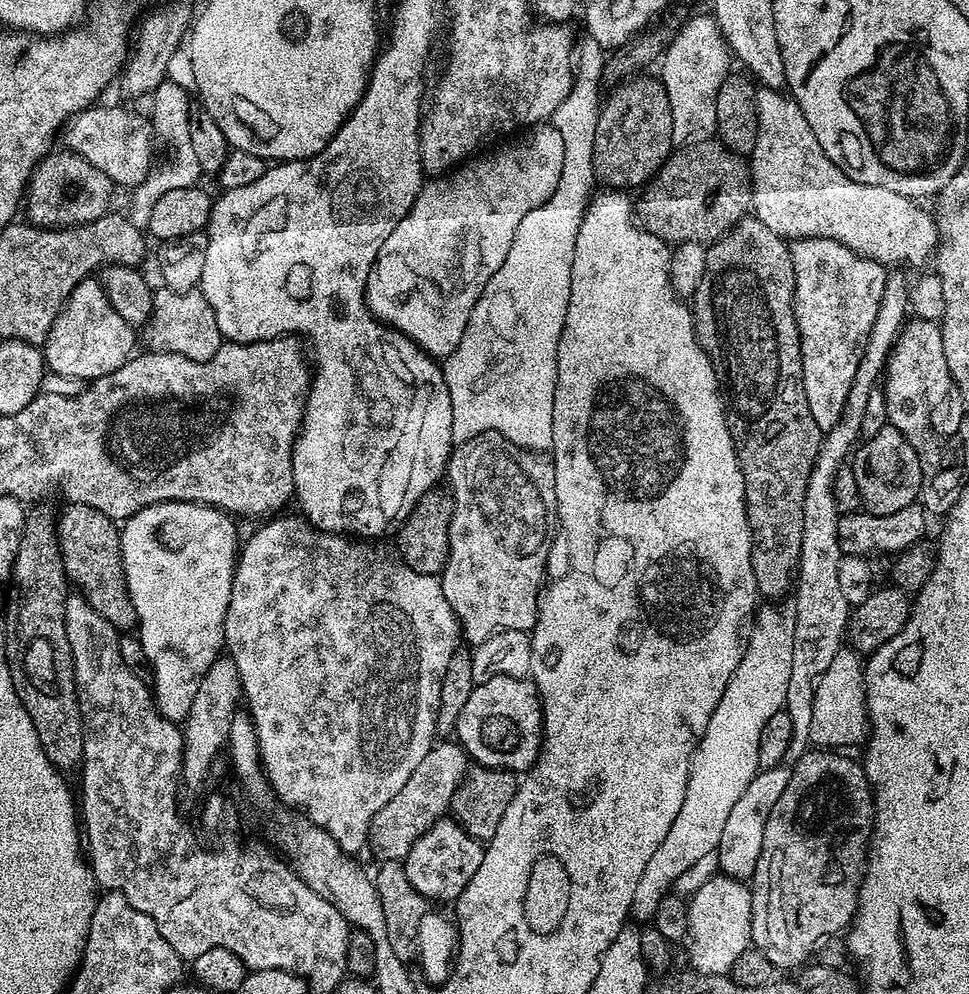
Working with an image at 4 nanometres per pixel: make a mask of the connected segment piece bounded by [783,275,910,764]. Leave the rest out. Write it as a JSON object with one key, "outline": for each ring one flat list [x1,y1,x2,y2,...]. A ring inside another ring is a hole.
{"outline":[[889,275,884,282,882,302,878,306,878,318,870,330,864,344,864,354,860,358,854,380,850,382,850,392,846,394,846,404,838,422,823,435,811,476,807,480,807,492,803,498,802,550,799,566,794,580,794,618,792,617,790,679,786,688,784,707,791,720,791,742,784,755,785,761,794,764,808,750,811,715,813,714,814,694,817,682,834,660,834,654,841,651,850,606,838,586,838,562,843,552,838,546,837,522,840,513,833,496,833,482,837,470,849,457,855,444,861,437,863,416,868,404,874,399,874,393,882,380,884,365,900,329,909,315,909,283,900,276],[845,458,845,460,843,460]]}

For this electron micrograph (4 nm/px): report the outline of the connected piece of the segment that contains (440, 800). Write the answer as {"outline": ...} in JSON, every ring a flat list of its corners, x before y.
{"outline":[[436,742,432,749,418,762,414,774,406,778,406,784,378,814,374,814,372,823,368,825,366,835,367,847,372,847,372,852,377,856,377,861,385,860,403,861,407,856,410,846,422,835,435,820,441,819,451,809,452,799,456,787,464,779,465,772,470,767,469,757,463,748,456,742]]}

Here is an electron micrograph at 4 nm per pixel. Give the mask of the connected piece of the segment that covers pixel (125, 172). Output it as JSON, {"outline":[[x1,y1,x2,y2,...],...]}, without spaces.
{"outline":[[93,106,76,113,62,129,63,147,69,152,86,158,102,174,112,179,113,185,135,186,143,182,154,167,152,160,153,125,136,112,124,108,100,108]]}

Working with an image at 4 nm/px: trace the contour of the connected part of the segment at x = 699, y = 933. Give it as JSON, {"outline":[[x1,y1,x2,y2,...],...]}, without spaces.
{"outline":[[717,874,711,876,706,886,692,893,687,901,688,906,688,960,691,971,701,972,703,976,723,976,731,973,734,962,738,962,738,954,749,948,751,938,751,894,749,885,733,876]]}

